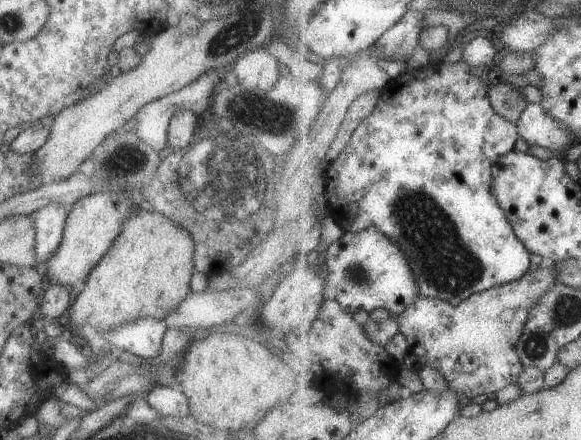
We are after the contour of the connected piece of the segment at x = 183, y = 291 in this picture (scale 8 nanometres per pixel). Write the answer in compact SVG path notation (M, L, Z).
M139 210L135 214L132 214L123 225L123 230L120 235L115 239L113 246L107 251L105 256L97 263L97 266L89 273L88 278L78 288L78 295L71 301L70 316L73 324L77 326L79 331L83 331L89 335L90 339L95 342L92 333L97 331L110 331L118 326L124 325L129 321L136 321L138 318L143 317L153 317L154 319L165 320L166 316L174 311L179 303L191 292L193 292L190 287L190 280L194 273L194 240L189 234L188 230L181 228L178 224L175 224L172 220L169 220L164 214L158 211L149 212L146 210Z

